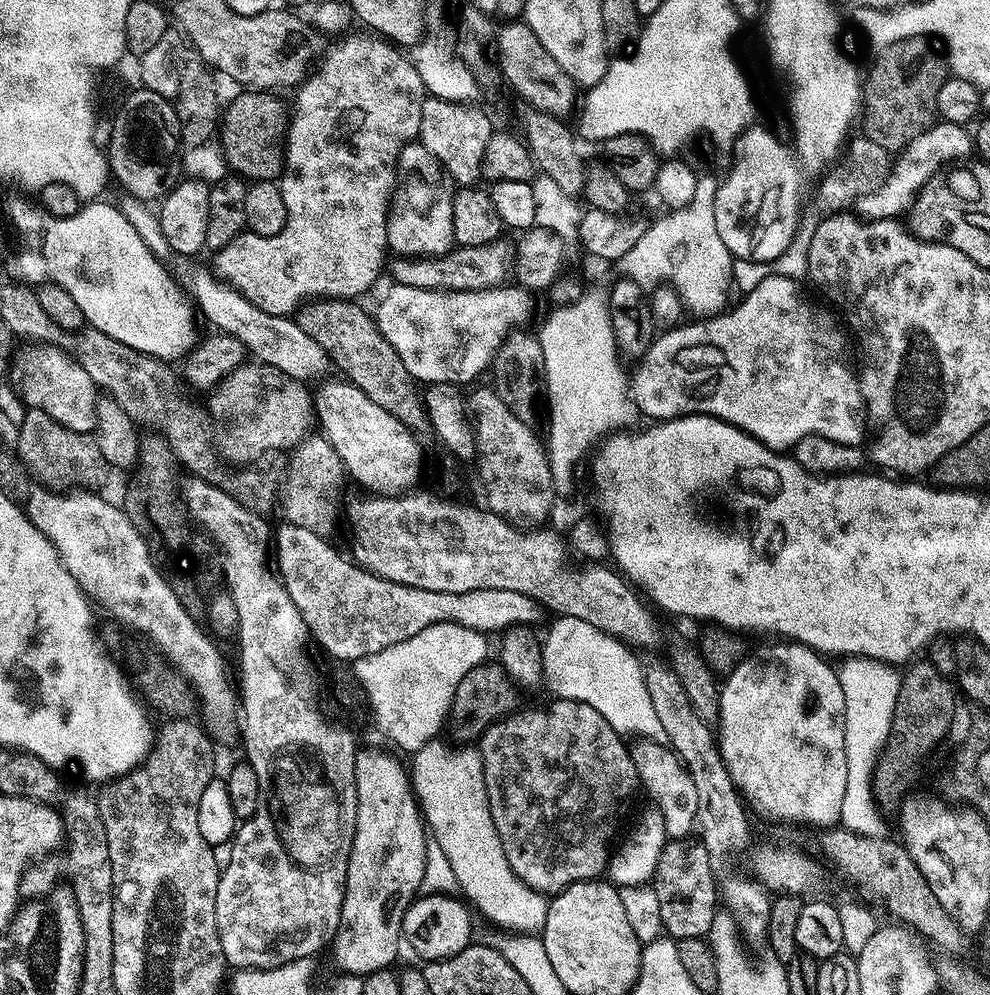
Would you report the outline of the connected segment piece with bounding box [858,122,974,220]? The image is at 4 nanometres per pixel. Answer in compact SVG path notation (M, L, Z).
M945 122L933 124L930 130L920 134L910 146L906 146L898 153L894 160L892 173L884 185L873 193L859 197L859 215L869 220L891 220L903 217L911 209L917 194L935 176L940 175L942 170L957 162L967 161L969 159L967 156L973 155L973 152L974 136L965 125Z

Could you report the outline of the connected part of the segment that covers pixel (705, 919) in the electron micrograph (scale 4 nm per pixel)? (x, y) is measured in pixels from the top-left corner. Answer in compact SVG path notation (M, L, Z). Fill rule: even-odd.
M699 839L669 840L662 850L662 858L650 887L658 894L658 906L662 906L664 932L671 939L707 937L718 911L716 875L710 870L710 854Z

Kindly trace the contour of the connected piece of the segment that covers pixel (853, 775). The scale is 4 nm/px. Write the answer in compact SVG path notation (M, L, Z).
M864 657L850 658L843 664L838 671L846 703L847 782L840 824L848 831L864 837L882 837L887 835L888 829L882 820L883 813L873 798L872 774L889 736L901 675L891 665Z

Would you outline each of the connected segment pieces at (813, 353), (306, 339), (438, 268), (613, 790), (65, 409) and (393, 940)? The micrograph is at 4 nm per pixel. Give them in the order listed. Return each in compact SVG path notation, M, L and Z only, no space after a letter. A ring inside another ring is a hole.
M770 276L758 283L749 292L743 293L741 302L737 308L729 307L727 310L709 315L707 318L700 318L697 324L681 323L675 328L661 331L653 339L651 345L639 357L640 369L630 376L630 391L632 394L633 405L640 408L652 422L662 420L677 420L680 416L715 416L718 420L725 420L726 423L748 432L756 440L761 440L767 448L777 450L791 449L792 445L797 444L802 438L807 436L825 436L834 442L843 444L863 445L866 440L866 421L864 419L864 399L860 393L860 382L855 371L852 372L839 360L840 332L836 329L836 324L820 308L815 308L812 304L800 300L800 292L797 281L781 276Z
M204 268L193 270L192 296L196 299L196 304L200 307L201 314L213 324L212 328L240 339L247 351L261 360L261 362L259 361L261 365L278 371L292 380L301 382L306 382L310 376L318 376L326 371L327 368L330 368L328 355L324 353L322 346L318 346L318 342L314 342L314 338L310 338L310 334L306 334L306 330L302 330L302 326L298 326L295 319L287 316L271 316L262 310L258 310L258 306L254 306L254 302L250 302L237 288L220 279L215 271L208 269L207 272Z
M501 238L486 246L459 246L445 256L433 258L400 258L392 268L392 280L397 284L418 286L435 292L469 292L470 290L486 290L499 288L505 283L508 271L514 268L514 248Z
M559 698L551 701L545 708L534 708L523 712L517 710L511 716L494 722L480 735L478 751L482 758L482 770L486 778L486 794L490 802L490 812L494 818L494 826L498 830L498 838L502 842L502 850L506 854L506 862L510 862L510 870L526 886L530 886L535 892L555 894L563 888L569 888L583 880L595 880L605 875L610 859L610 849L613 847L612 835L616 832L616 819L620 816L620 807L624 800L632 796L632 791L637 791L636 767L632 761L632 752L627 748L625 737L615 732L615 727L594 710L594 706L586 706L586 702L577 700L562 700Z
M24 346L21 352L19 349L14 368L18 370L15 387L28 408L50 414L54 422L62 422L62 426L75 432L95 433L98 389L90 374L86 374L76 360L51 346Z
M374 748L357 751L356 761L354 762L354 782L356 783L356 797L358 798L358 814L356 815L356 833L354 834L354 842L350 850L350 858L346 866L346 890L344 891L344 901L342 902L342 914L340 915L340 925L336 931L334 939L330 944L330 952L336 955L336 960L341 964L345 973L365 977L374 970L382 970L383 968L392 968L395 965L396 955L400 952L400 944L402 948L402 933L404 930L404 915L406 910L417 899L420 892L420 883L422 882L422 874L426 866L426 826L422 821L422 813L420 806L416 800L416 793L413 791L407 769L399 764L394 757L388 752L378 752Z

